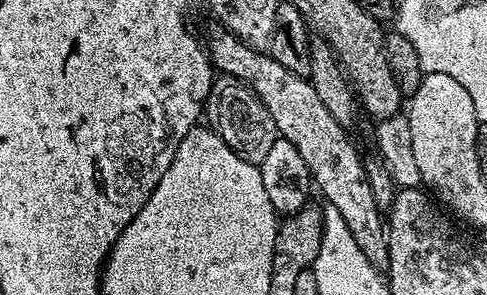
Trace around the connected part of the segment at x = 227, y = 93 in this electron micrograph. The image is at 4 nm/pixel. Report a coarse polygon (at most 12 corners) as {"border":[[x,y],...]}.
{"border":[[218,75],[205,112],[226,146],[261,164],[279,137],[259,95]]}

